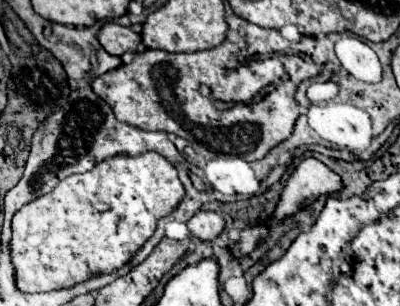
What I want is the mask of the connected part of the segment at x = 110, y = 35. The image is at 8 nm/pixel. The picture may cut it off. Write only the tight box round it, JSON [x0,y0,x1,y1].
[98,23,142,55]

